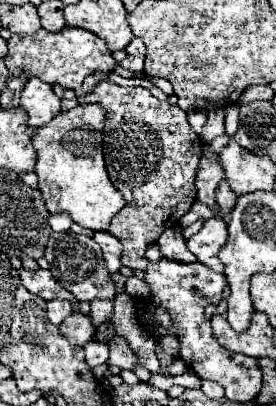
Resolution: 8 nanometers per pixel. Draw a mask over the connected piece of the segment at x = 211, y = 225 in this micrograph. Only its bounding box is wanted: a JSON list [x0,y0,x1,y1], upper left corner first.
[188,218,228,272]

